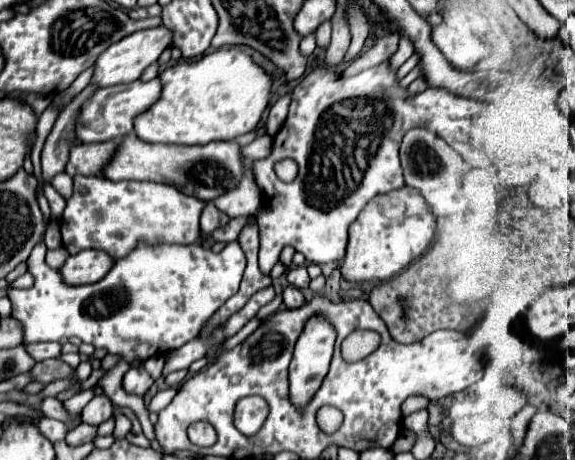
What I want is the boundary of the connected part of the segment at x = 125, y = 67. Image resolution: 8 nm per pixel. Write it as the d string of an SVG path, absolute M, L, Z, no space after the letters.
M165 26L159 28L149 28L149 30L139 30L133 32L129 36L125 36L123 40L115 42L113 46L109 46L93 64L93 76L91 76L91 84L99 84L99 86L115 86L115 84L127 84L127 82L135 82L141 72L155 62L161 52L173 42L173 34L171 30L167 30Z

